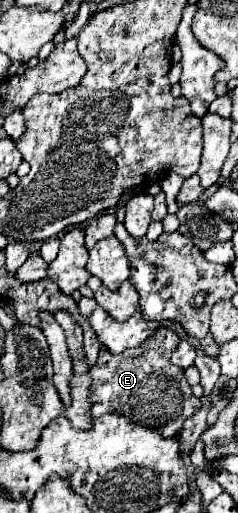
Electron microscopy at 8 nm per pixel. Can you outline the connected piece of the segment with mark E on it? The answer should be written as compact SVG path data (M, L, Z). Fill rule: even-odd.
M163 327L155 337L151 337L151 341L119 355L111 355L101 347L99 359L89 371L93 377L91 401L115 407L117 413L125 415L135 425L161 429L165 437L175 437L181 431L183 421L201 407L201 401L191 395L183 369L175 369L169 363L169 355L175 351L175 345L179 345L179 337L171 329Z

